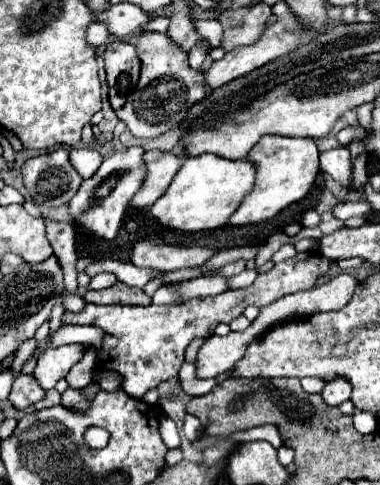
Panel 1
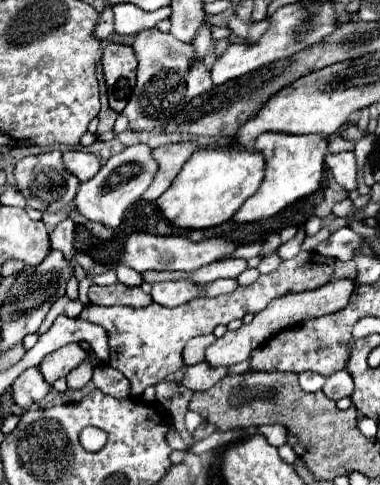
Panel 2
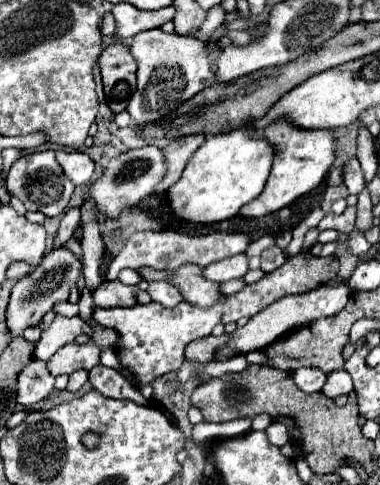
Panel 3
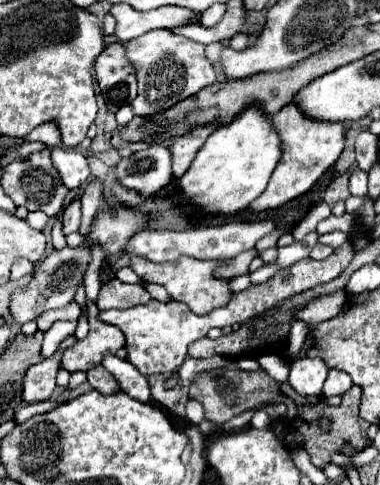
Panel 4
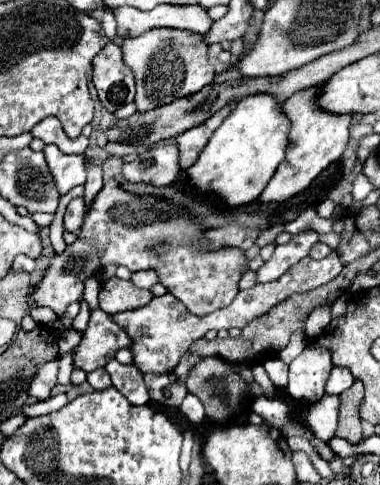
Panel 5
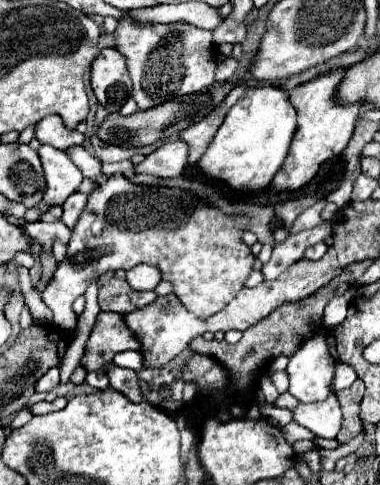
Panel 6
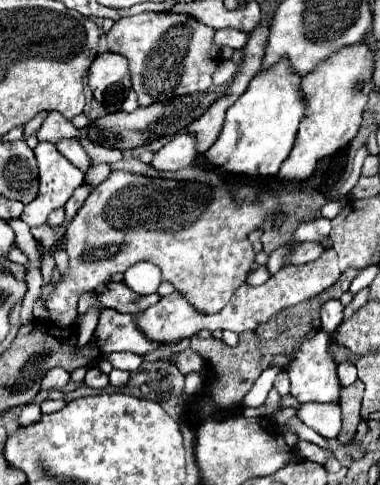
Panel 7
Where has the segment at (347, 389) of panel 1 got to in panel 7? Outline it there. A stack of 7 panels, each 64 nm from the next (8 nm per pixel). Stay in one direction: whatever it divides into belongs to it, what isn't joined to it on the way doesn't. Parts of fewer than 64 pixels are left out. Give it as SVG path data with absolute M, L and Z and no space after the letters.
M348 362L340 364L338 366L338 378L340 378L340 384L342 386L350 386L358 378L356 376L356 366L354 364L348 364Z

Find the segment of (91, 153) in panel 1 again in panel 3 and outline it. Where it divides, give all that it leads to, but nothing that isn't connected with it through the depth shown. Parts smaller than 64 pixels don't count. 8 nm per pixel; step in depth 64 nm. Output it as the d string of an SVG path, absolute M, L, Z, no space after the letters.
M56 152L56 160L62 166L64 174L74 182L74 186L86 184L94 172L94 162L88 154L84 152Z

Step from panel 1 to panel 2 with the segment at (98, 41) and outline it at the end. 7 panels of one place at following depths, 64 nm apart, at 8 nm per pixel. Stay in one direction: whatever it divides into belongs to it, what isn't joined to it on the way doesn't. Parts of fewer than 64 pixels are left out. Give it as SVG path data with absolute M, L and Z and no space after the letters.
M104 8L104 12L100 14L100 22L96 26L96 36L100 40L106 40L110 34L114 34L114 14L110 8Z

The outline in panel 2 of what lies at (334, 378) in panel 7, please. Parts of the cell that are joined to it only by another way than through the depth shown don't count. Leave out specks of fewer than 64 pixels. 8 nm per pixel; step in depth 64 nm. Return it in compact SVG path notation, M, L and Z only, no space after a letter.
M300 372L298 374L298 382L300 382L300 388L304 392L318 392L318 390L322 390L326 378L316 374L316 372Z

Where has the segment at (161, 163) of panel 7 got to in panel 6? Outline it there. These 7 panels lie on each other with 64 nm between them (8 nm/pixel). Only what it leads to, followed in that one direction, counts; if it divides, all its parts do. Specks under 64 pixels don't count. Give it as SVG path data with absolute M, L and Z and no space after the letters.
M182 138L164 142L158 150L148 154L144 162L136 164L136 170L144 174L162 176L162 178L174 178L186 170L188 152L190 148Z

